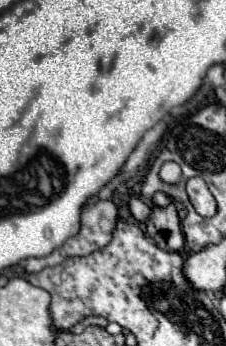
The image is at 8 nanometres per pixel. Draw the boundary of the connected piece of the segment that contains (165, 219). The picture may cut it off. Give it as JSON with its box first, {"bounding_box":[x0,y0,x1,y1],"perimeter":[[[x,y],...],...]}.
{"bounding_box":[145,204,185,252],"perimeter":[[[175,204],[167,206],[167,208],[153,208],[151,218],[145,222],[147,234],[151,236],[151,240],[167,252],[179,252],[185,246],[185,236],[181,230],[181,222],[177,216],[177,208]]]}

